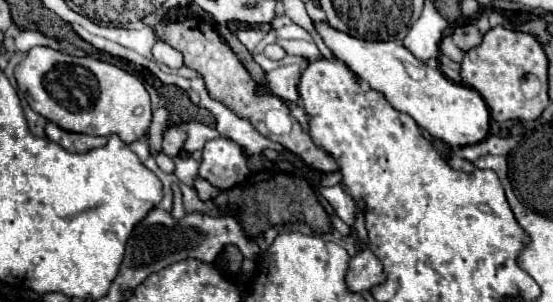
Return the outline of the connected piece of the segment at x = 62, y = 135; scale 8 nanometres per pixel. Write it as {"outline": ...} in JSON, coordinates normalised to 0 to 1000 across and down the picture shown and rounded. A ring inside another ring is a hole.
{"outline":[[[94,407],[83,414],[83,454],[94,460],[98,474],[105,474],[108,487],[116,487],[127,507],[156,507],[163,493],[174,493],[174,487],[184,487],[184,480],[195,474],[192,454],[123,440],[123,434],[108,427],[105,414],[94,414]]]}

